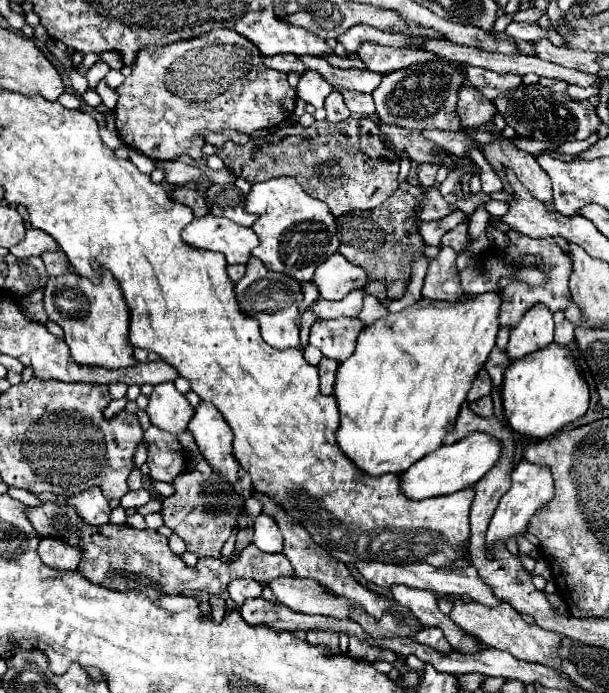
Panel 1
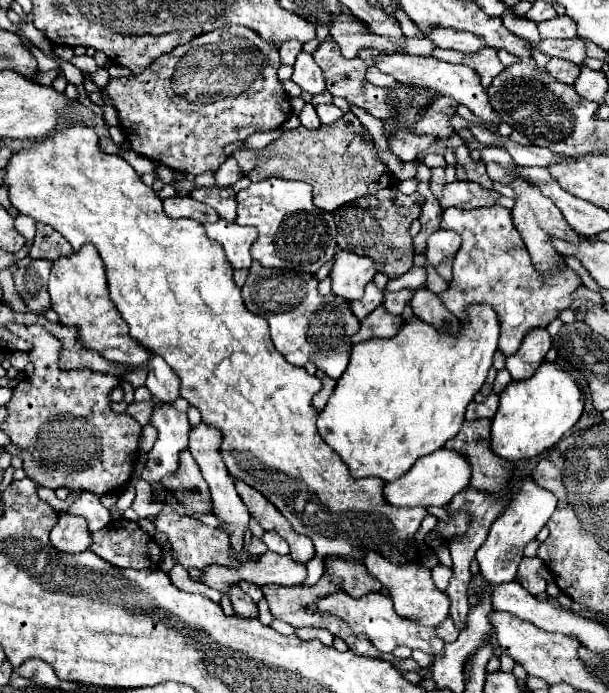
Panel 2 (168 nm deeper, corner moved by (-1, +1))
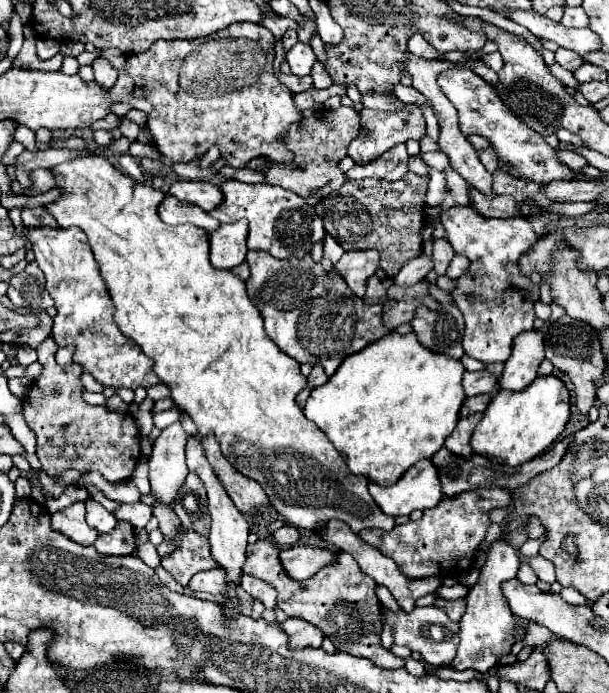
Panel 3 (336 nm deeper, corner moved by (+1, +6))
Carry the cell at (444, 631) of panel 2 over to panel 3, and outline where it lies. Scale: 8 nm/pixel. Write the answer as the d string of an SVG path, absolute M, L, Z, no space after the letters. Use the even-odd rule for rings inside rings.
M466 597L464 599L456 599L456 601L444 601L444 599L436 599L434 605L442 607L446 611L446 615L452 619L452 621L460 621L464 609L466 609Z

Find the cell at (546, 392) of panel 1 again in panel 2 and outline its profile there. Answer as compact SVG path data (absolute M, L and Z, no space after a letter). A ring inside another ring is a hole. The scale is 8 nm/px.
M542 362L540 370L536 370L532 378L512 382L500 394L500 406L492 418L492 450L500 458L508 458L512 462L538 456L558 444L560 438L578 422L582 412L584 394L574 378L554 362Z

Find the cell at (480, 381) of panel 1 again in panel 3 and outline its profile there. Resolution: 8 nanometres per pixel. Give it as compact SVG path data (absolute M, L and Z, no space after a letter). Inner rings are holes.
M486 369L482 371L466 371L462 377L462 387L466 397L474 397L480 393L490 393L496 385L496 377L492 373L488 373Z

